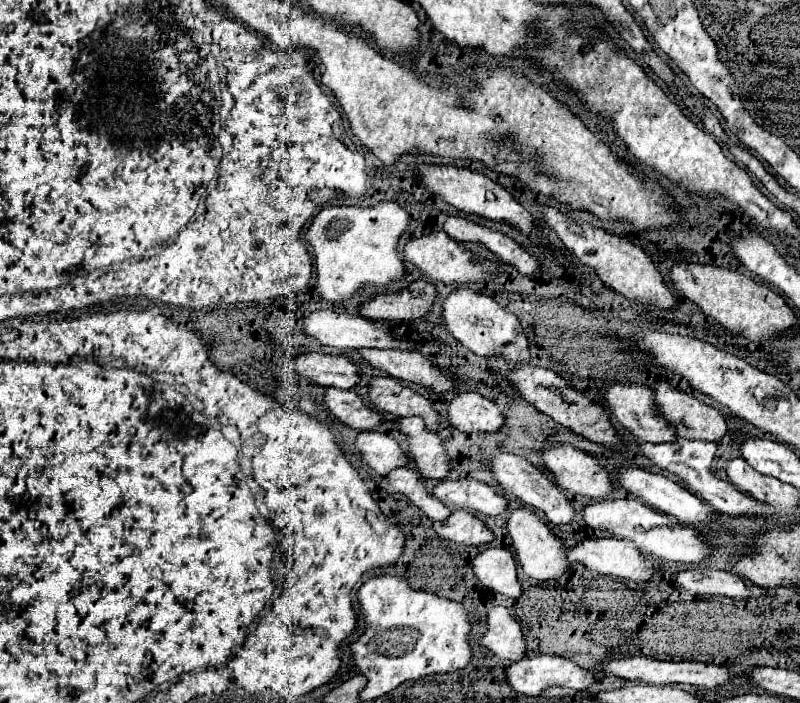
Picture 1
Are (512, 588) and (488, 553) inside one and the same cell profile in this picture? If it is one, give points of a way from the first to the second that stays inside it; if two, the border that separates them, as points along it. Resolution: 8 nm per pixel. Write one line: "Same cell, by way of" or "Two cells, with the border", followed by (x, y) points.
Same cell, by way of (494, 572)

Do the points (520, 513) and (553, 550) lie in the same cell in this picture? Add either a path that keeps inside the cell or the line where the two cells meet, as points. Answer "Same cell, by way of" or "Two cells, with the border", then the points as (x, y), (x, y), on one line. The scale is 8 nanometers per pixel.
Same cell, by way of (541, 548)

